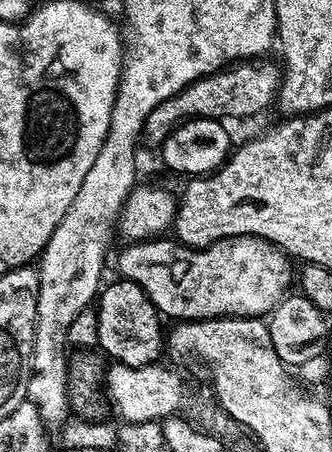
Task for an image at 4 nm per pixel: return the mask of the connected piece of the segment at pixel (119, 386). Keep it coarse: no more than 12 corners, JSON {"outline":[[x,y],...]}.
{"outline":[[115,362],[105,396],[123,422],[186,413],[191,396],[162,363]]}

